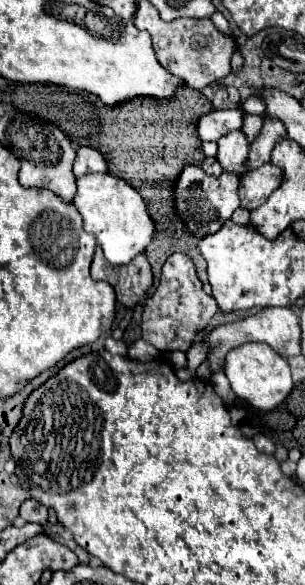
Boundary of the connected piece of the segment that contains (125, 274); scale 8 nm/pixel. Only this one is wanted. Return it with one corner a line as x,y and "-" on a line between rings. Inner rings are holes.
100,246
94,254
92,278
108,280
116,292
116,300
126,308
134,308
146,296
146,290
152,286
152,270
144,254
140,254
140,258
136,258
136,262
130,262
128,266
114,268
104,262

